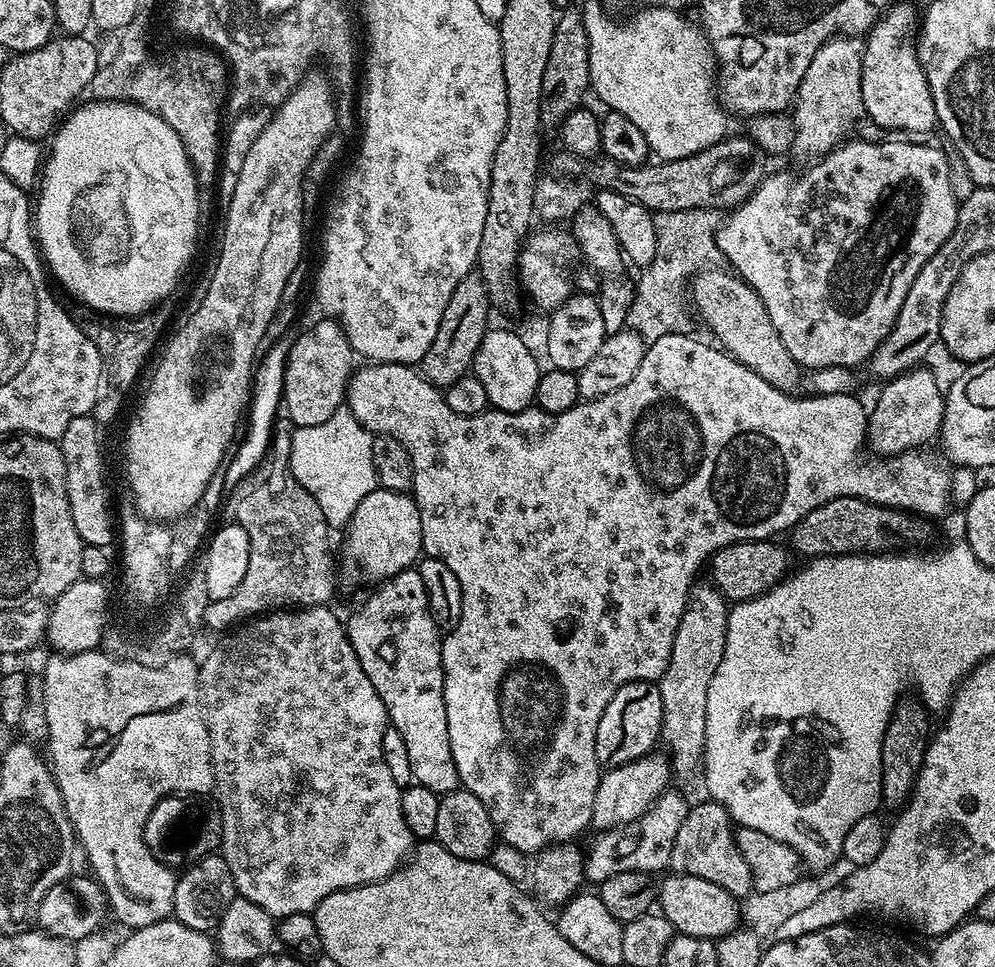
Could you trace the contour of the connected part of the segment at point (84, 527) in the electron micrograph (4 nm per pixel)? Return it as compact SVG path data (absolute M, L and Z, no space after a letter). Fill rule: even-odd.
M95 415L74 418L66 426L58 441L66 466L66 490L70 502L70 518L74 518L74 530L90 547L107 549L114 540L114 516L108 509L108 488L104 485L104 448L100 445L101 425Z

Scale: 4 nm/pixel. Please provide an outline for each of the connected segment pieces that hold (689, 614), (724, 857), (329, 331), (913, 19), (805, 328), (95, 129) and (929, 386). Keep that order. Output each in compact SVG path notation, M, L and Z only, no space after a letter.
M711 583L699 584L688 593L682 622L678 622L678 634L674 634L672 657L658 681L664 711L662 740L672 747L671 763L684 772L690 771L695 764L697 767L704 755L706 698L710 682L724 657L730 607L729 601Z
M693 803L689 807L673 844L671 867L683 870L687 875L706 878L710 882L721 884L733 896L744 898L748 891L750 893L753 891L754 881L748 862L740 853L734 832L732 836L733 825L730 823L728 810L721 804L707 803Z
M320 318L313 328L297 335L285 364L282 408L297 428L326 422L345 403L348 379L354 371L354 353L343 328L331 318Z
M893 3L866 33L862 58L862 102L867 119L896 134L928 132L937 127L936 111L914 47L918 12L908 4Z
M861 138L851 140L833 148L827 156L821 156L819 160L809 163L805 167L808 169L801 176L795 176L792 172L765 175L756 189L745 198L744 203L737 205L723 217L716 232L718 250L723 259L732 263L736 267L735 275L760 296L760 301L766 306L766 314L770 314L774 322L774 330L778 330L778 338L782 338L782 346L790 350L797 365L805 369L808 367L809 370L830 366L855 369L856 364L863 365L872 351L886 338L886 334L890 334L898 318L898 310L902 310L906 290L910 290L914 278L918 278L918 270L922 270L922 266L926 266L929 258L940 249L942 242L950 238L956 225L958 201L951 186L948 162L943 151L939 152L928 144L911 144L908 141L911 139L908 138L889 138L881 144L871 144Z
M98 100L87 103L81 103L55 129L54 135L51 137L52 153L49 156L47 153L46 159L43 161L42 175L38 180L40 197L37 200L35 197L34 200L34 235L47 271L51 273L54 280L54 275L56 275L57 282L70 295L77 296L88 307L88 310L117 318L143 315L147 313L148 304L163 303L163 300L175 290L180 275L187 270L188 263L191 262L192 255L196 252L196 239L202 236L199 224L199 190L196 186L195 171L188 160L182 138L158 114L151 113L150 110L146 110L140 105L126 104L122 100Z
M924 366L893 376L883 385L876 405L870 408L868 417L868 434L866 444L872 448L877 457L887 458L899 456L909 450L920 450L925 447L927 440L935 441L940 435L940 427L944 421L944 398L942 384L936 381L932 372L927 372Z

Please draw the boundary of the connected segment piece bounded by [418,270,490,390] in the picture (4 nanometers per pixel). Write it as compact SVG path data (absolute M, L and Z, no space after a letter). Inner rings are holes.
M478 270L468 272L466 278L462 278L462 282L454 286L450 302L446 302L442 322L438 322L438 334L434 334L430 350L426 350L426 354L420 359L418 365L420 375L441 390L458 382L458 378L469 375L474 354L490 327L488 312L490 313L490 301L484 276Z

